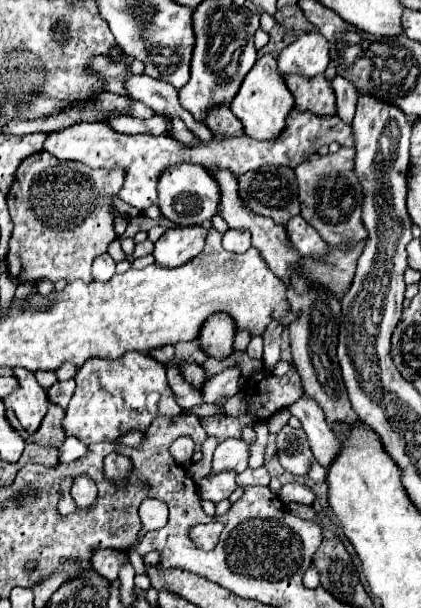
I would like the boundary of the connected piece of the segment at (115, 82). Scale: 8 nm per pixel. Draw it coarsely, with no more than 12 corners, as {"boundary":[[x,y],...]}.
{"boundary":[[98,56],[92,72],[104,78],[108,90],[126,94],[124,74],[130,74],[126,64],[110,62]]}

